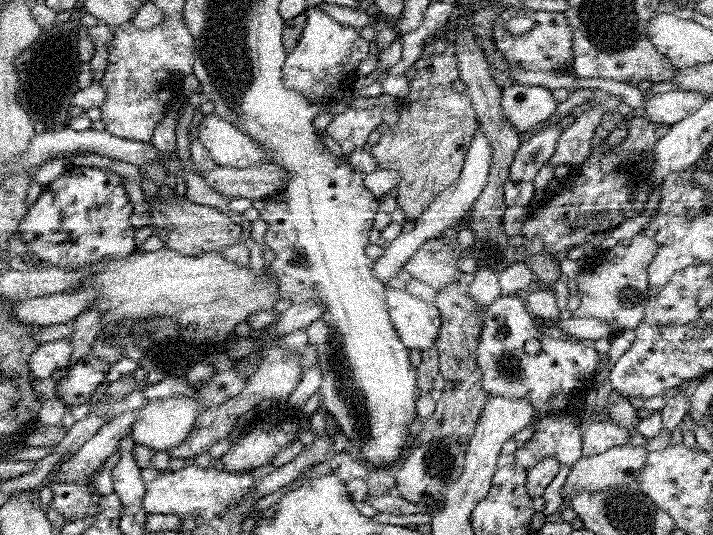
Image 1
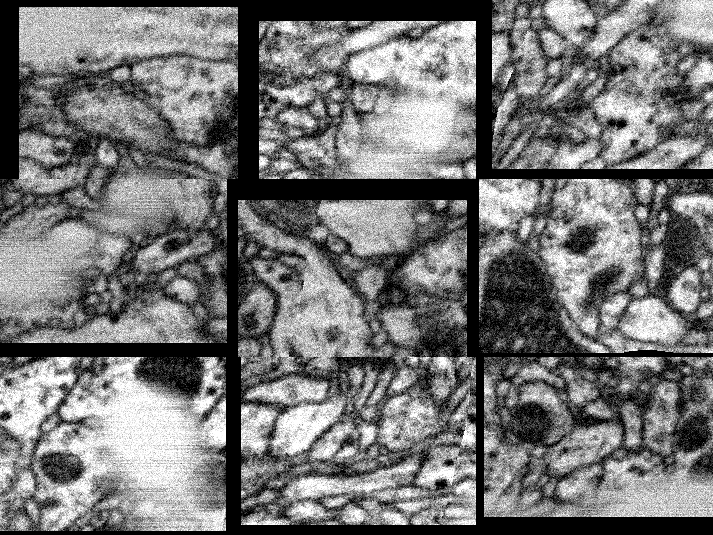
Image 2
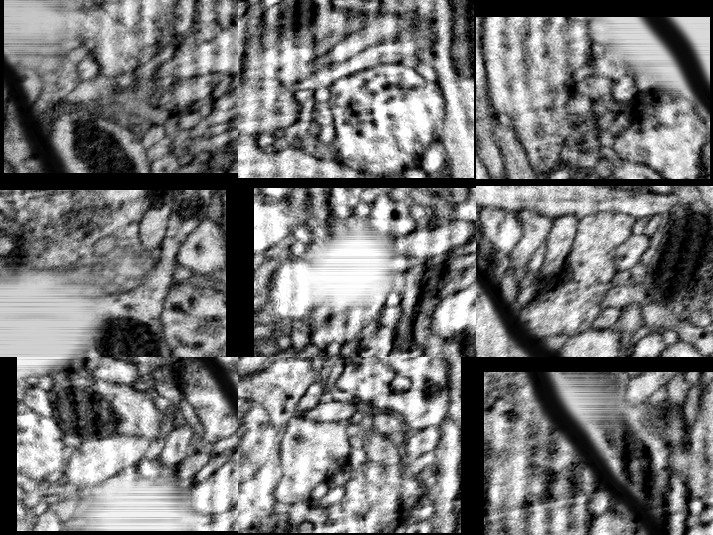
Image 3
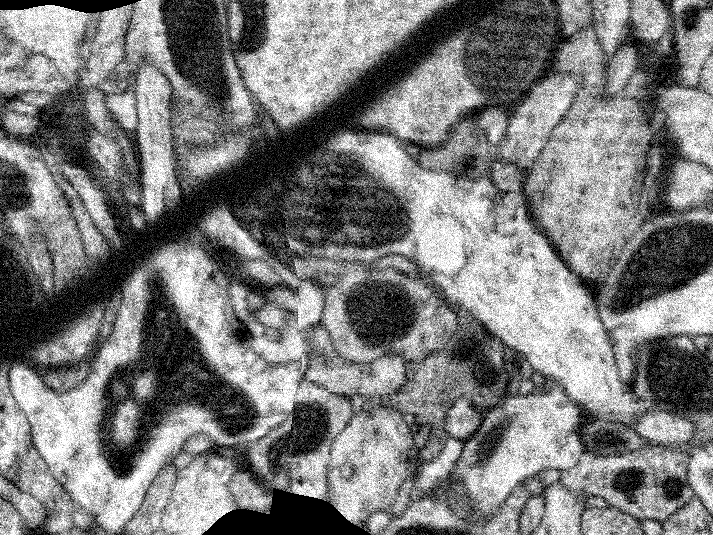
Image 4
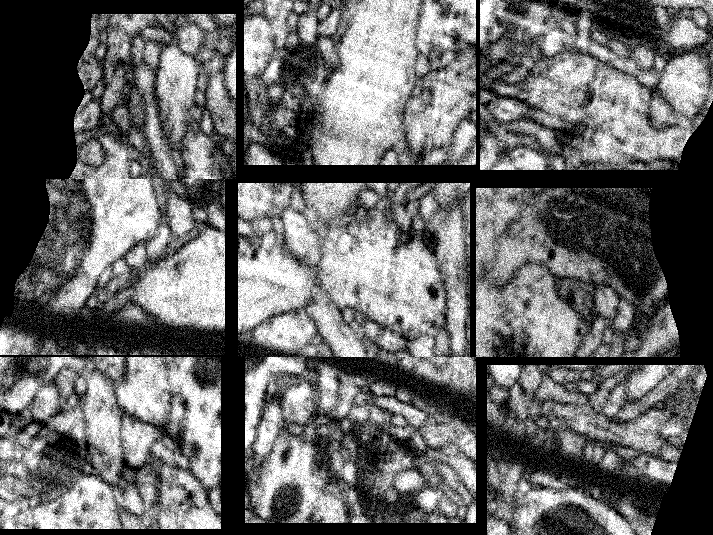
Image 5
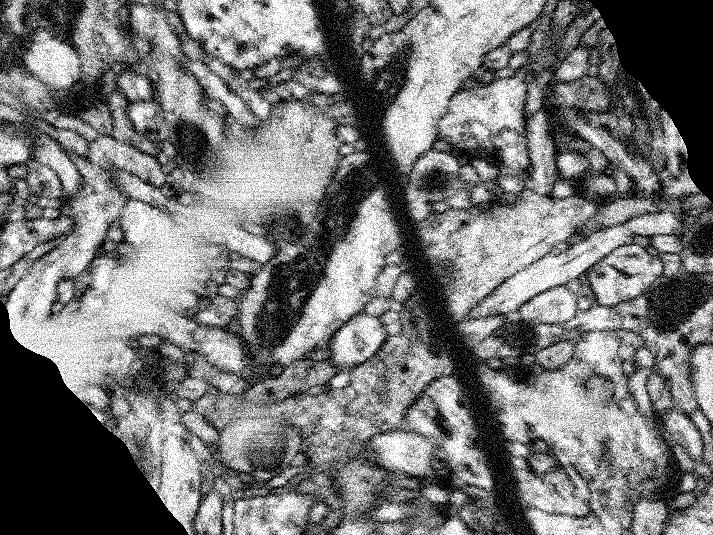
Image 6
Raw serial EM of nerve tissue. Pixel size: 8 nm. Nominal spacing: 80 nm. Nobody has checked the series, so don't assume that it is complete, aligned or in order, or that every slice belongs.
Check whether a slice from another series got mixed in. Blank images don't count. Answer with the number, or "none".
4

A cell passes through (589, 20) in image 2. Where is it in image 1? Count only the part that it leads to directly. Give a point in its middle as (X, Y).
(414, 321)

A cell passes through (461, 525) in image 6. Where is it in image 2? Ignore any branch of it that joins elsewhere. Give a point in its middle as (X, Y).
(580, 486)

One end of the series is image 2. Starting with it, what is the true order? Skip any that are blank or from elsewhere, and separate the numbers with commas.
2, 5, 1, 3, 6

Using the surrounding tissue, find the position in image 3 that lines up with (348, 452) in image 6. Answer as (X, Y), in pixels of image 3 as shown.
(235, 477)

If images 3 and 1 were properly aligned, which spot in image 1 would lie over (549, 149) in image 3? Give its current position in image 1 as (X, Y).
(430, 52)

